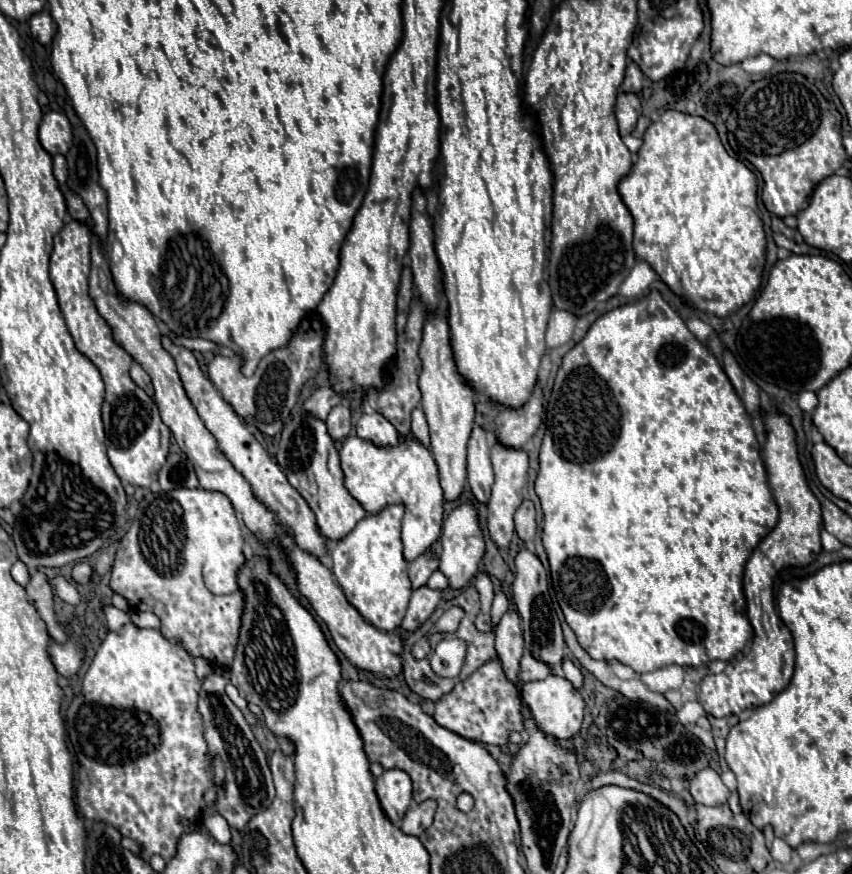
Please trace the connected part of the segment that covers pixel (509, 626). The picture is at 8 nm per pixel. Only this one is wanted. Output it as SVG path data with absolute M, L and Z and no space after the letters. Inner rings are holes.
M507 611L495 631L495 651L503 663L505 675L521 689L517 679L519 659L523 655L523 633L521 633L520 617L518 613Z

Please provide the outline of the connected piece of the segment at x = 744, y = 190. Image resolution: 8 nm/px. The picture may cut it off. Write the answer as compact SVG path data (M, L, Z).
M665 111L659 121L647 127L637 163L619 181L617 191L635 221L635 257L651 265L661 281L683 297L689 307L727 317L749 303L761 285L767 245L763 223L757 215L757 179L741 161L727 155L707 119Z

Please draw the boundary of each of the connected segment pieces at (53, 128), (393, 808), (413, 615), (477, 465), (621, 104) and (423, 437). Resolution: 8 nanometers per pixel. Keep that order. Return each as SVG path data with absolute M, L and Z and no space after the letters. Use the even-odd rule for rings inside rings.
M49 111L43 116L38 138L47 153L67 155L71 147L71 139L73 139L69 119L61 111Z
M401 769L383 771L381 777L375 779L375 793L379 797L381 809L387 819L399 827L401 819L411 803L411 779Z
M421 587L421 589L413 591L405 619L401 623L401 629L403 631L417 631L433 615L439 599L441 599L441 593L433 591L429 587Z
M473 427L467 445L467 479L469 487L479 505L487 505L491 497L493 469L491 469L491 447L481 427Z
M619 93L617 105L615 105L615 117L617 117L617 123L619 123L619 135L621 137L629 135L635 129L639 115L641 115L641 103L639 103L637 95Z
M417 407L413 409L413 423L411 423L411 431L413 431L413 437L423 443L423 447L429 447L429 429L427 429L427 421L425 421L425 415L423 411Z

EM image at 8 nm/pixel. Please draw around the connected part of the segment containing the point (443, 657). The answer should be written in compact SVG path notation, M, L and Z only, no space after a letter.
M461 639L439 641L439 645L435 647L433 657L431 657L431 669L439 677L457 677L459 671L463 669L465 651L467 651L467 647L463 647Z

